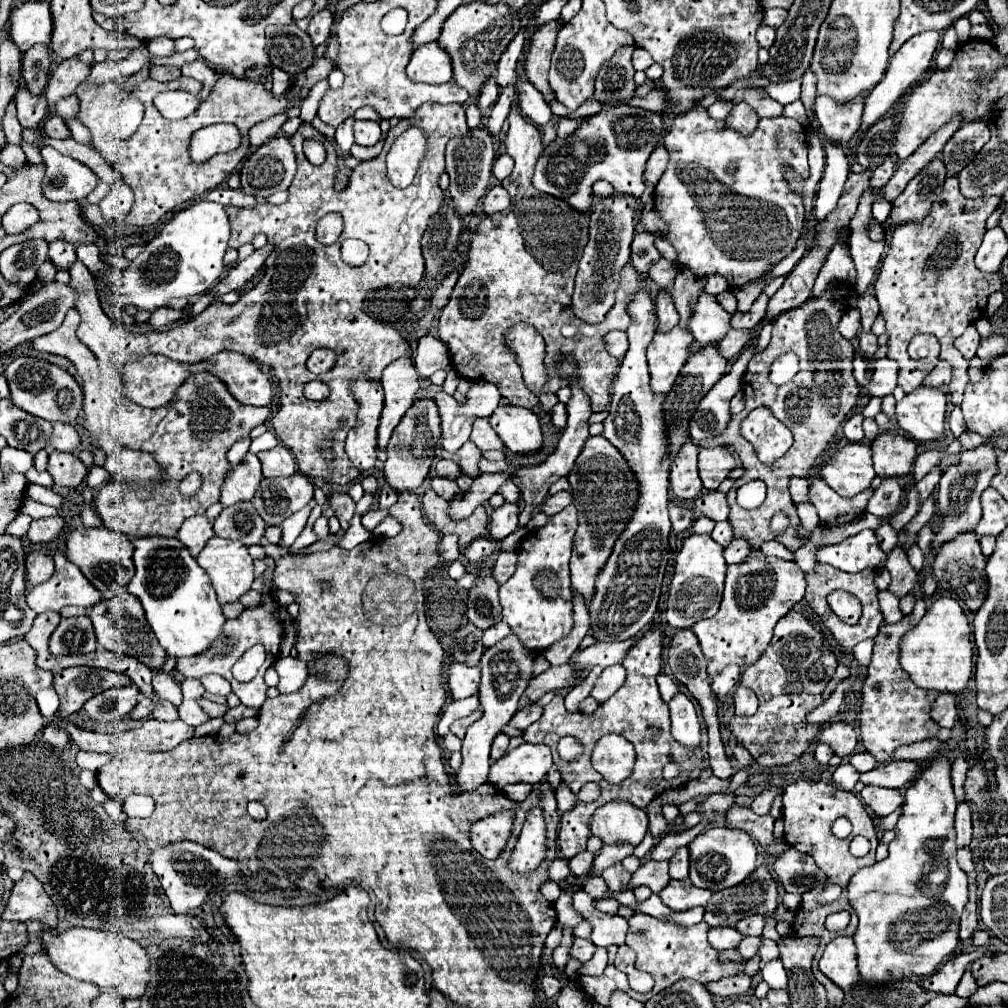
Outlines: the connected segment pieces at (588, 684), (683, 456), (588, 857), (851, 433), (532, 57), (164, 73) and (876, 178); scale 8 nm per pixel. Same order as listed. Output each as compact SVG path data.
M591 667L591 671L589 671L589 675L579 683L579 685L575 685L573 689L569 689L569 693L565 695L565 707L569 709L569 711L579 711L579 703L591 693L591 689L593 689L593 683L597 681L597 677L601 675L601 667Z
M689 441L679 449L679 453L673 459L669 481L675 497L679 499L695 499L703 491L703 485L697 473L697 453L699 453L699 447Z
M583 851L579 855L575 855L571 861L569 861L569 867L571 867L571 873L579 879L587 879L589 873L591 873L591 865L593 865L593 853L589 851Z
M855 413L855 415L851 415L851 417L847 419L847 423L845 423L845 427L843 427L843 433L845 433L845 437L847 437L851 443L857 443L857 441L863 441L863 439L865 439L861 423L863 423L863 415L861 415L861 413Z
M551 21L551 23L539 27L531 37L529 51L523 59L523 69L525 69L529 83L539 93L543 93L545 101L551 101L551 97L555 97L551 93L551 87L547 85L547 73L549 73L549 61L551 61L551 53L555 47L555 37L557 37L559 27L561 25L557 21Z
M153 65L149 71L149 77L155 81L173 81L173 79L181 77L181 69L171 67L171 65Z
M887 157L887 161L883 161L883 165L879 165L879 169L875 169L873 171L873 175L871 175L871 187L873 189L883 189L885 185L887 185L887 181L891 179L891 175L895 173L895 163L893 163L893 159L891 157Z

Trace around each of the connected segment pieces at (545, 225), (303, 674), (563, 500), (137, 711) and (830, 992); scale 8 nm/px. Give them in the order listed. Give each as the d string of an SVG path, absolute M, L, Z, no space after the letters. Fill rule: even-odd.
M517 107L509 113L505 151L515 159L513 173L501 181L511 195L511 205L505 211L491 215L493 221L479 223L471 239L467 265L449 303L441 311L439 339L449 347L451 363L461 379L489 381L497 385L501 395L507 397L511 405L531 409L539 405L539 397L521 381L521 369L503 341L505 329L525 321L545 339L545 389L555 393L557 389L567 387L569 381L557 375L557 361L561 355L573 353L581 375L579 383L589 395L593 411L607 411L609 389L615 373L619 371L619 361L605 351L603 337L613 329L626 331L629 327L631 317L627 313L627 305L639 289L639 275L631 269L631 265L623 267L617 303L603 323L587 325L577 319L571 311L571 295L577 263L587 243L589 215L577 213L567 203L551 195L543 195L531 185L531 173L543 151L543 143L539 129L519 115ZM565 325L573 325L573 337L563 335Z
M281 657L275 663L275 669L279 673L279 693L293 693L297 691L303 681L307 679L307 663L295 659L295 657Z
M561 491L561 493L557 493L557 495L547 497L545 503L543 503L543 507L541 507L541 511L543 511L545 515L555 515L555 513L559 513L561 509L565 509L569 503L571 503L571 493L569 493L569 491Z
M141 697L139 699L139 703L135 705L135 709L133 709L133 713L129 715L133 721L139 721L139 719L145 719L145 717L149 717L151 715L151 711L153 711L153 703L147 699L147 697Z
M813 959L813 969L817 975L817 981L827 989L827 1003L829 1003L829 1007L839 1007L843 1001L843 989L839 989L831 979L827 979L821 971L817 971L817 963L819 963L819 959Z

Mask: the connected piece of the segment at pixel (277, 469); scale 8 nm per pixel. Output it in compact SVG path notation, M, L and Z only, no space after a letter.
M277 445L269 451L261 451L257 453L257 457L263 465L263 473L267 473L269 477L279 477L279 475L287 477L295 473L295 459L285 445Z

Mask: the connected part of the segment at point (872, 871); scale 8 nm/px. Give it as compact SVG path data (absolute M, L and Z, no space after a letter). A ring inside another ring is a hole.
M941 755L925 765L907 789L887 859L863 867L851 877L849 903L859 917L859 927L853 939L859 951L859 973L863 979L885 983L907 977L927 977L933 975L941 961L955 951L959 943L959 917L967 903L967 875L955 861L955 809L957 799L951 783L951 763Z

